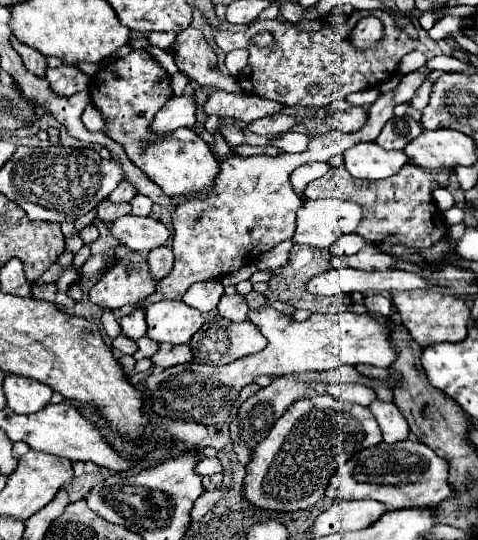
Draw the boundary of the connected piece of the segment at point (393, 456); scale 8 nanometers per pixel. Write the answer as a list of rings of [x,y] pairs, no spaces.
[[[382,442],[358,452],[346,464],[342,464],[332,476],[326,488],[326,496],[332,500],[372,498],[386,504],[388,510],[438,506],[442,500],[452,496],[452,488],[448,484],[448,462],[422,442]]]

